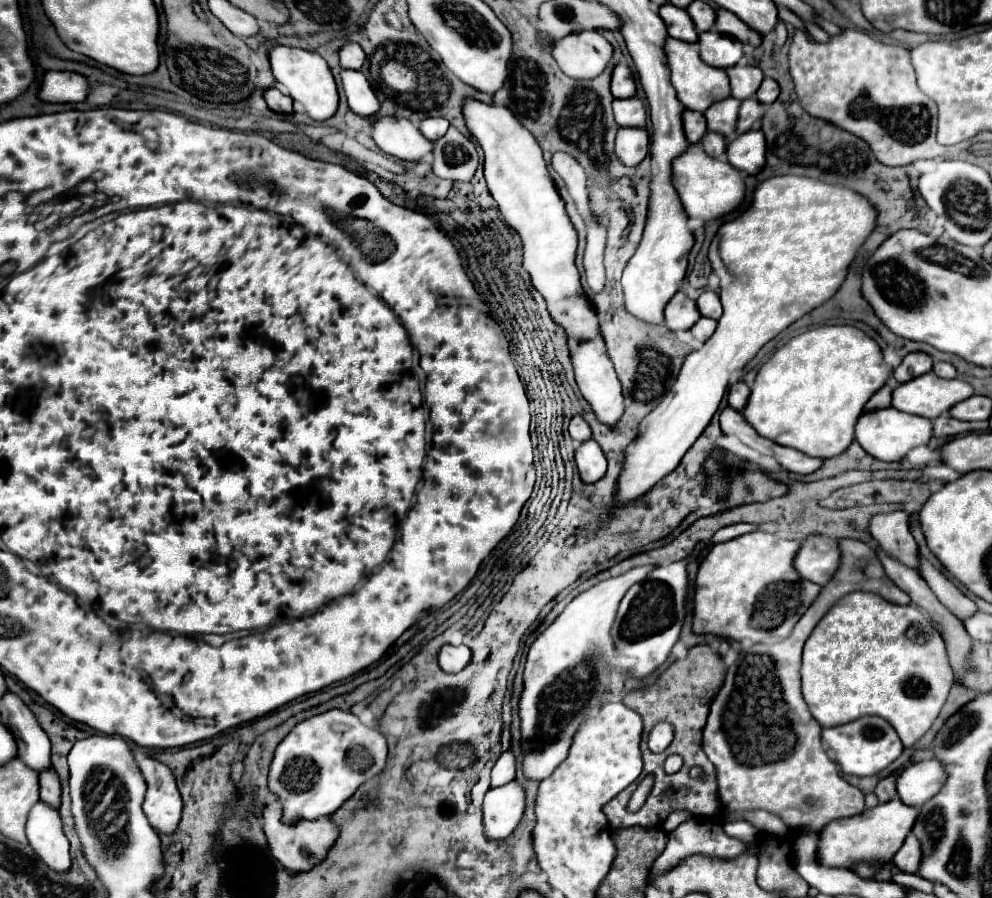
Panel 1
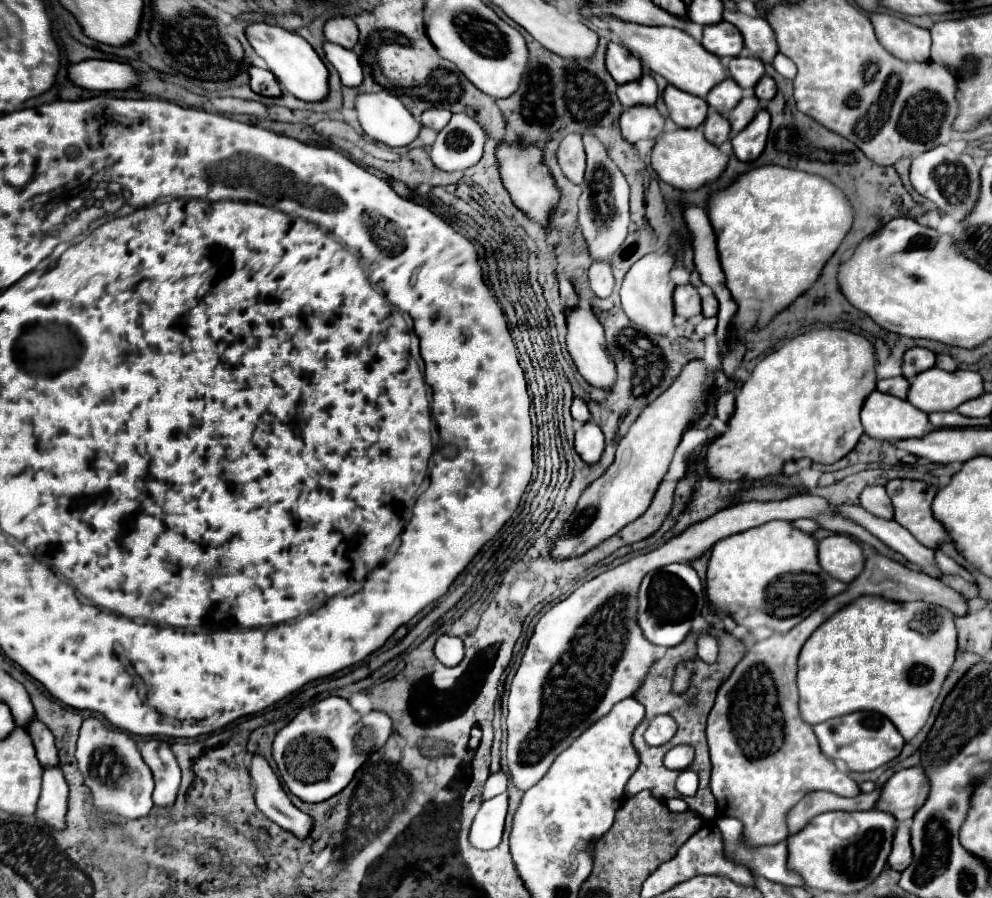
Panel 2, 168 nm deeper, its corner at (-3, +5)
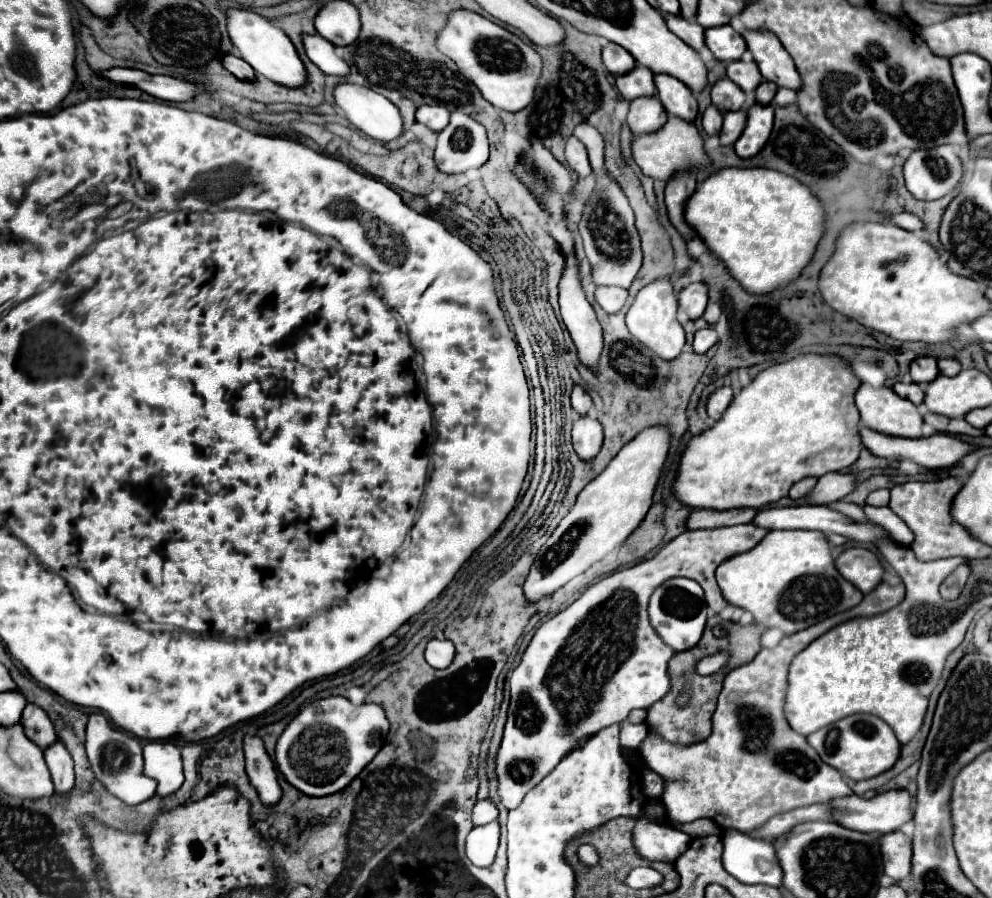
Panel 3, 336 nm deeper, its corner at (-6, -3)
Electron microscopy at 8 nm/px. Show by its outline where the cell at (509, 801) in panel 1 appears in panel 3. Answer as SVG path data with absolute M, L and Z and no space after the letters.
M499 822L477 826L467 836L467 858L479 866L487 868L493 864L499 848Z

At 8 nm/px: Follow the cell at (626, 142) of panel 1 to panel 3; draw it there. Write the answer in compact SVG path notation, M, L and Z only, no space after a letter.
M639 96L629 102L627 126L631 132L653 132L665 124L667 112L657 96Z

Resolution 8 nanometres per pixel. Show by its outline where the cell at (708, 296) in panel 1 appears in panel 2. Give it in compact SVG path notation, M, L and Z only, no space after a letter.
M708 294L702 298L702 314L704 316L716 316L718 314L718 300L714 294Z

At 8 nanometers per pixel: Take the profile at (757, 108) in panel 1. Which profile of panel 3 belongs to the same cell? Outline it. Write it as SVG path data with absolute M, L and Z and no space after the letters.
M737 110L737 112L725 112L723 114L723 126L719 130L719 142L723 146L735 144L735 140L741 136L743 128L745 128L745 120L747 120L747 112L745 110Z

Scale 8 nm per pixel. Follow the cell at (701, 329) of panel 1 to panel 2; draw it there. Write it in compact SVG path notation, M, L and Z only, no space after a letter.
M706 316L698 318L694 332L698 338L706 338L708 334L714 334L716 332L716 318L706 318Z

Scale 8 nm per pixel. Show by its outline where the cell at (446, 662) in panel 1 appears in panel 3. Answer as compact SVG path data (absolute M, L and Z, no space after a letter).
M429 640L425 648L425 660L433 668L447 668L453 662L455 646L449 640Z

